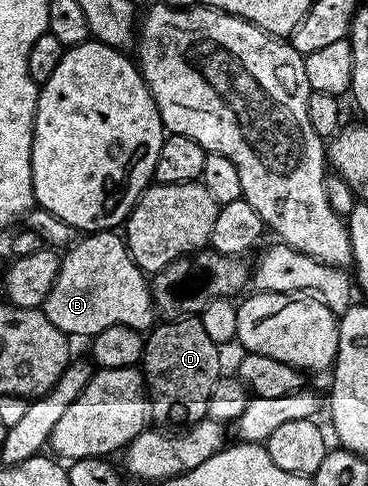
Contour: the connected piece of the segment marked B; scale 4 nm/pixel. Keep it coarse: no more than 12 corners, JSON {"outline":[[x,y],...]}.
{"outline":[[113,230],[60,259],[43,316],[64,335],[154,325],[146,273]]}

